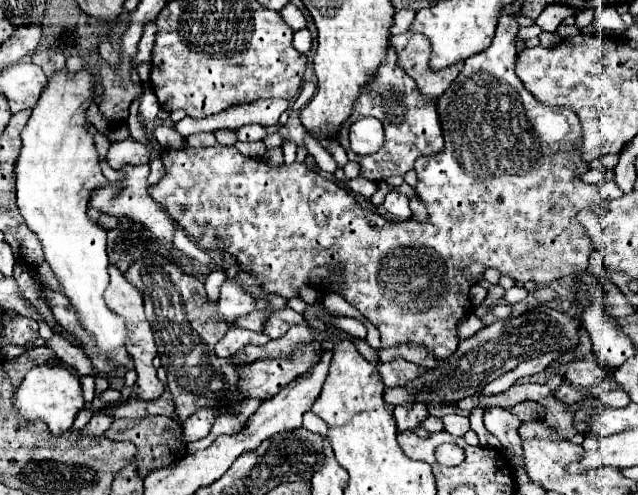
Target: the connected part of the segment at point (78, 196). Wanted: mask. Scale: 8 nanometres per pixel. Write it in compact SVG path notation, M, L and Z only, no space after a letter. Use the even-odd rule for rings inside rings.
M64 68L62 72L56 72L52 76L36 108L32 110L32 116L26 128L22 130L22 148L16 162L16 196L18 196L20 214L28 224L28 228L40 238L44 260L50 264L54 276L58 278L64 296L70 300L78 316L78 322L94 338L98 352L108 356L108 352L120 350L126 346L128 334L126 334L124 316L118 316L104 302L104 290L110 280L108 256L106 256L106 230L86 216L90 188L98 188L98 184L106 184L106 178L98 164L98 152L96 152L92 134L88 134L84 128L88 122L84 116L84 110L92 100L92 86L94 86L94 80L86 70L70 76L68 70Z

